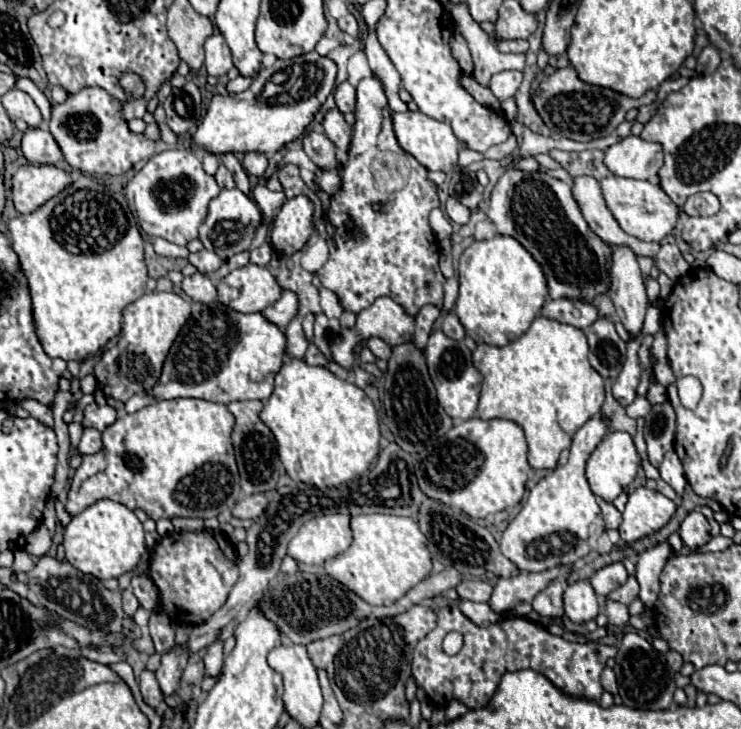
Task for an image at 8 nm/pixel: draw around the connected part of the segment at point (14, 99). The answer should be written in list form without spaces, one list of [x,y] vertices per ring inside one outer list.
[[[9,90],[7,94],[1,96],[1,104],[7,110],[7,114],[15,120],[21,118],[25,120],[29,126],[39,126],[41,124],[41,114],[39,108],[35,106],[35,102],[31,100],[29,94],[21,92],[21,90]]]

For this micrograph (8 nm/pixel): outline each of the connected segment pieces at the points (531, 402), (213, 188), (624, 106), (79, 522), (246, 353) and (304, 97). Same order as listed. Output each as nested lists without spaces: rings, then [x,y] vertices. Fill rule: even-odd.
[[[541,316],[533,320],[529,330],[519,340],[513,340],[503,348],[479,344],[473,352],[473,366],[483,376],[477,416],[481,420],[503,418],[521,426],[525,430],[525,438],[529,444],[527,458],[533,470],[553,470],[559,462],[559,454],[565,448],[569,448],[575,430],[579,430],[579,426],[583,426],[587,420],[601,412],[605,400],[603,378],[587,362],[587,352],[587,338],[581,330]]]
[[[173,148],[155,154],[125,188],[129,208],[133,214],[137,214],[141,228],[151,236],[159,236],[181,246],[197,238],[197,228],[207,216],[207,204],[219,192],[221,188],[217,186],[215,178],[205,174],[201,160],[185,148]]]
[[[571,66],[555,70],[549,76],[543,76],[539,88],[533,90],[533,96],[531,96],[531,102],[537,114],[541,116],[545,126],[551,130],[551,134],[565,136],[577,142],[589,142],[589,140],[613,134],[631,108],[651,104],[653,100],[655,100],[655,92],[647,92],[641,98],[633,100],[619,92],[585,84],[577,78],[577,72]]]
[[[99,500],[81,514],[73,516],[63,534],[65,558],[71,566],[83,574],[91,574],[99,580],[119,578],[139,562],[145,552],[145,530],[135,512],[113,500]]]
[[[219,302],[193,304],[191,318],[175,338],[157,384],[147,390],[157,400],[201,398],[229,404],[235,400],[267,400],[273,378],[283,364],[285,334],[263,314],[241,314]]]
[[[307,52],[293,60],[277,60],[271,68],[263,68],[245,92],[215,94],[209,102],[203,122],[193,132],[191,140],[203,152],[215,156],[249,152],[265,152],[267,156],[271,156],[281,146],[303,134],[313,114],[319,110],[319,106],[333,90],[335,76],[337,76],[335,62],[325,56],[319,56],[317,52]],[[275,72],[287,72],[289,80],[285,80],[279,86],[279,94],[263,98],[263,88]]]

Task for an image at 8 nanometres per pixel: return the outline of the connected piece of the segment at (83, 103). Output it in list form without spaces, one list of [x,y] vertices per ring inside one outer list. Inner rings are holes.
[[[85,88],[65,100],[65,104],[51,106],[49,130],[55,136],[65,160],[87,174],[119,176],[139,162],[149,160],[157,146],[143,134],[133,134],[121,116],[121,102],[111,98],[101,88]]]

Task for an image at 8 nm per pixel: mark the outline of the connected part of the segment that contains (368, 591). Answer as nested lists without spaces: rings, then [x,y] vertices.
[[[391,514],[353,516],[351,532],[353,544],[343,554],[329,558],[325,562],[325,570],[331,578],[345,584],[365,602],[375,606],[391,606],[429,574],[431,554],[427,550],[427,538],[411,518]]]

